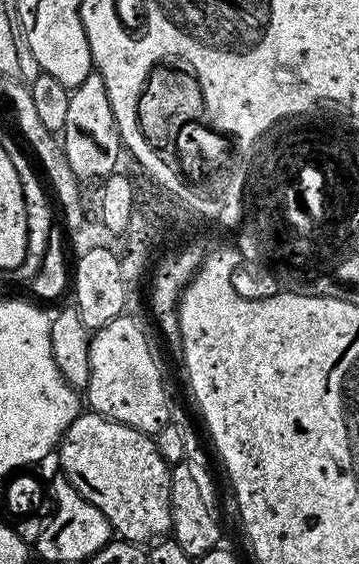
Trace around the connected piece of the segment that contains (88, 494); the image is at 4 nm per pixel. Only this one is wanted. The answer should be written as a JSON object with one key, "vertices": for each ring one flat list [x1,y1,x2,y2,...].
{"vertices":[[86,410,79,413,62,435,56,452,57,458,63,477,66,477,89,503,104,513,111,529,123,541,144,544,148,539,159,539,171,531,171,467,160,455,157,441,151,435,122,422,105,418,100,413]]}

